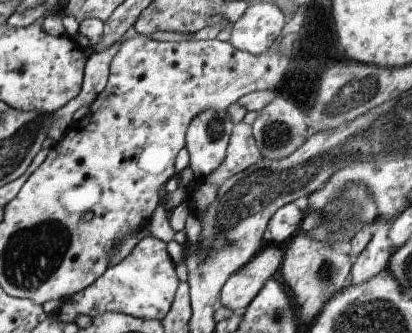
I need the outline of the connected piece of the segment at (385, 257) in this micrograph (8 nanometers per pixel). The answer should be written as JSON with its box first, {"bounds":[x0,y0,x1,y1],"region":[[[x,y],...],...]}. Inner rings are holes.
{"bounds":[351,220,393,285],"region":[[[383,220],[376,221],[373,226],[371,240],[351,267],[351,285],[365,284],[389,265],[393,252],[389,231],[390,224]]]}

